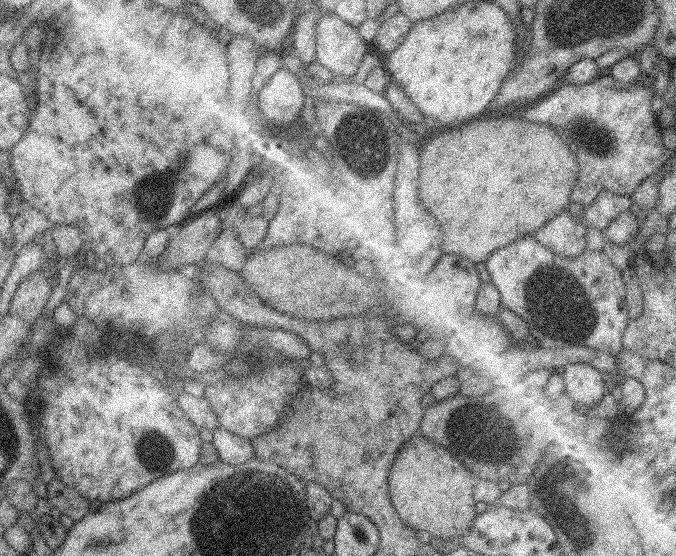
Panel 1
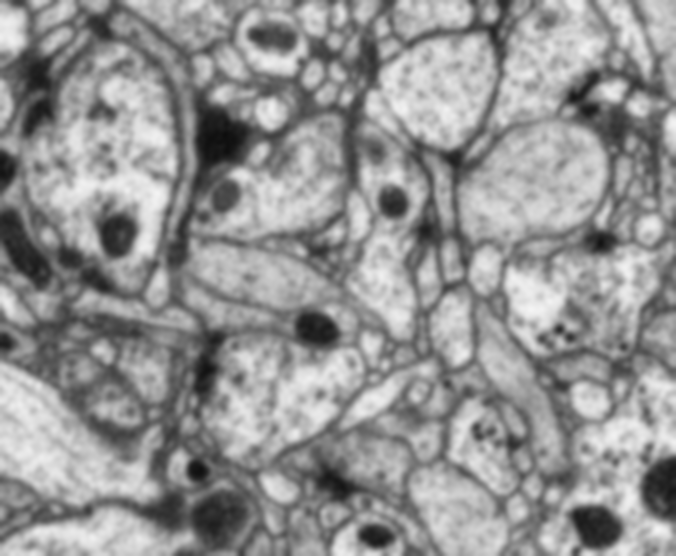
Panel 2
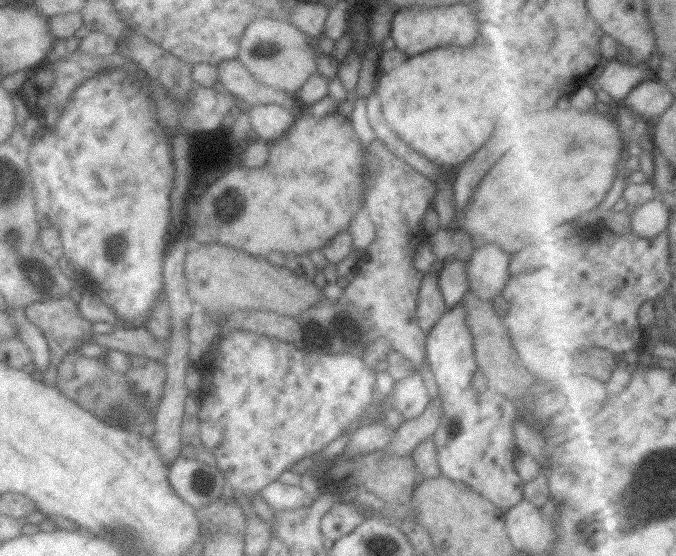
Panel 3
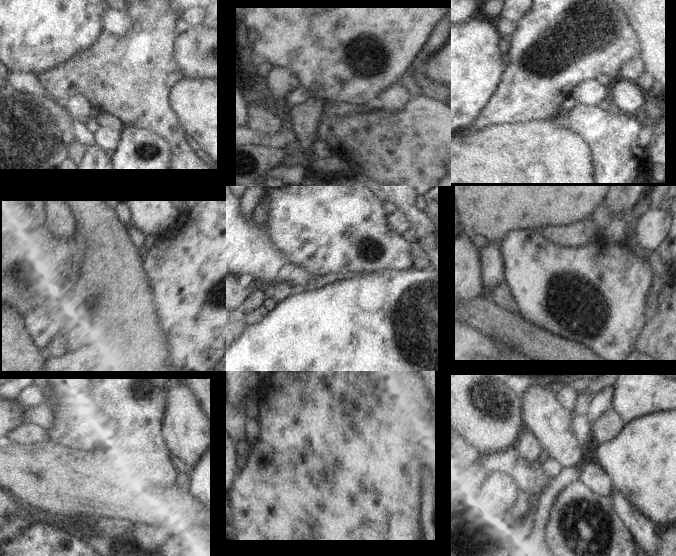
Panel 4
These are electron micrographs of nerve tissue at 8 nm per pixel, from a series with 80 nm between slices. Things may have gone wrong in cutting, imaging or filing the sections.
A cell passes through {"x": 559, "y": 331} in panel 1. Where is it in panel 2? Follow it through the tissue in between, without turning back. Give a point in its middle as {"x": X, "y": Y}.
{"x": 590, "y": 298}

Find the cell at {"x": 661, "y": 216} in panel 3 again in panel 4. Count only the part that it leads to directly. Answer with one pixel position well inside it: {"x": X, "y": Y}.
{"x": 652, "y": 227}

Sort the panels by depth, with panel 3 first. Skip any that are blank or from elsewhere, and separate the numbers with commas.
3, 2, 4, 1

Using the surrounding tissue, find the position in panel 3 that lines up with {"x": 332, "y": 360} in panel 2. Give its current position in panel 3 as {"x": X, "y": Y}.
{"x": 334, "y": 369}

